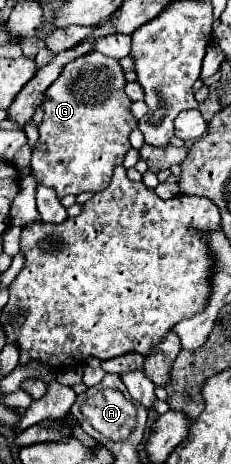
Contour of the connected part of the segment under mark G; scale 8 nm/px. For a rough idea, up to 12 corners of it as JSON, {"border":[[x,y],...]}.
{"border":[[118,60],[66,64],[44,94],[32,176],[100,192],[138,122]]}

